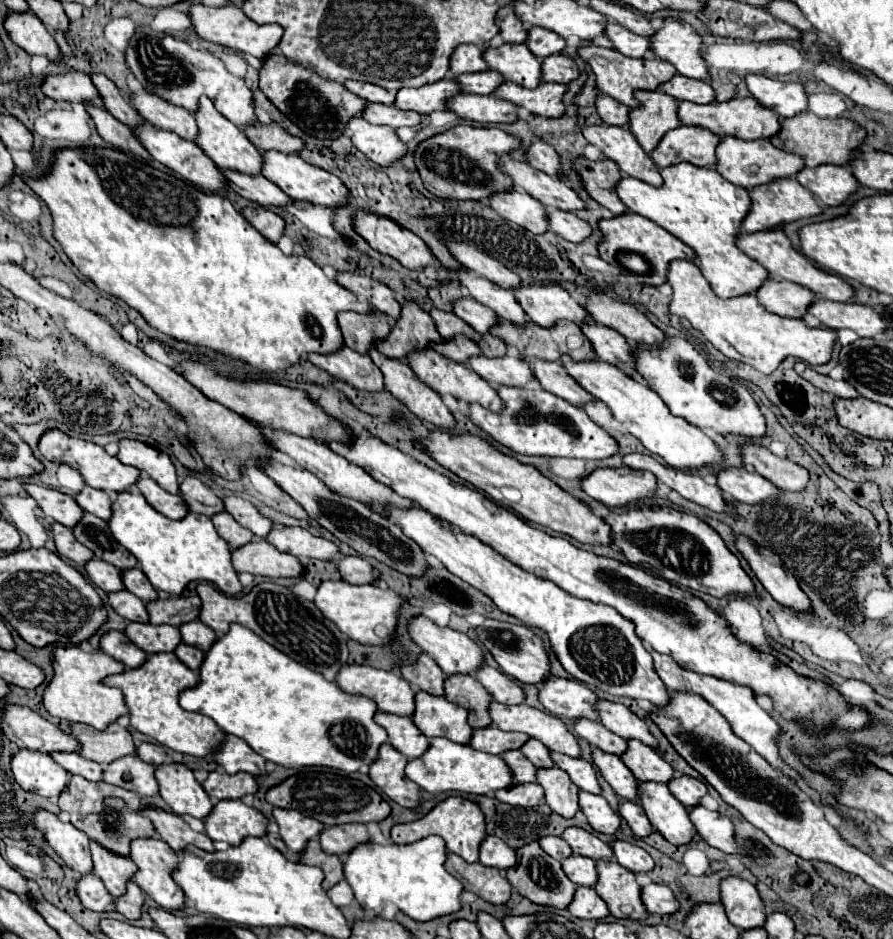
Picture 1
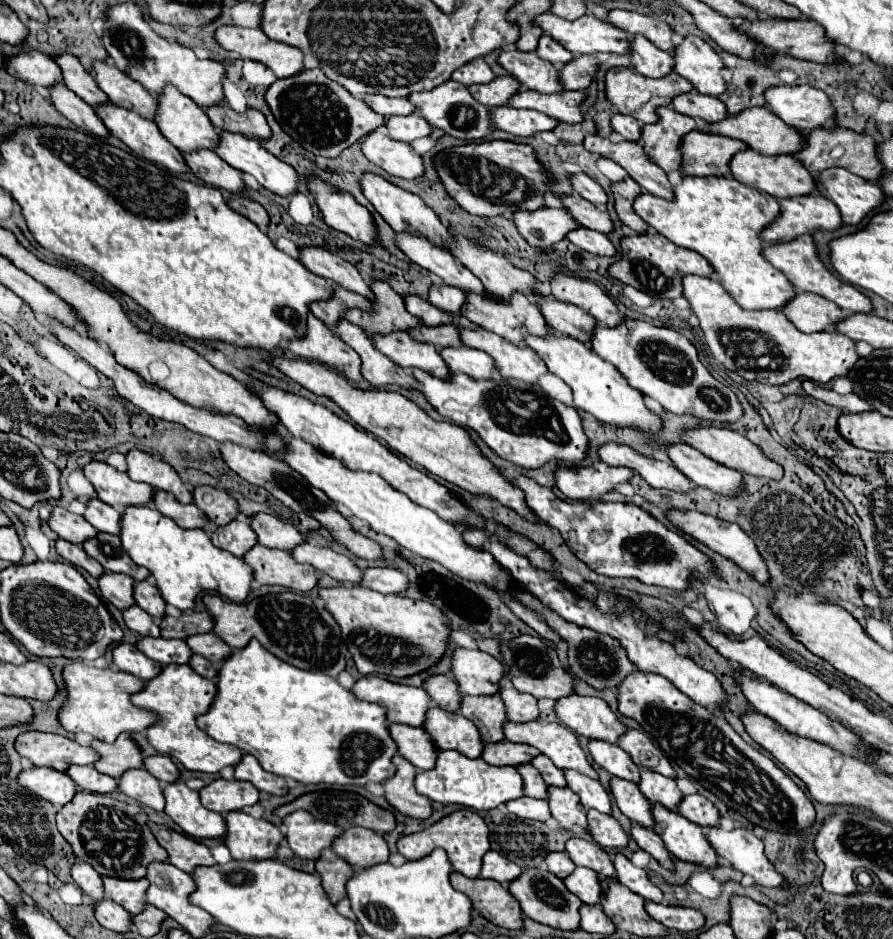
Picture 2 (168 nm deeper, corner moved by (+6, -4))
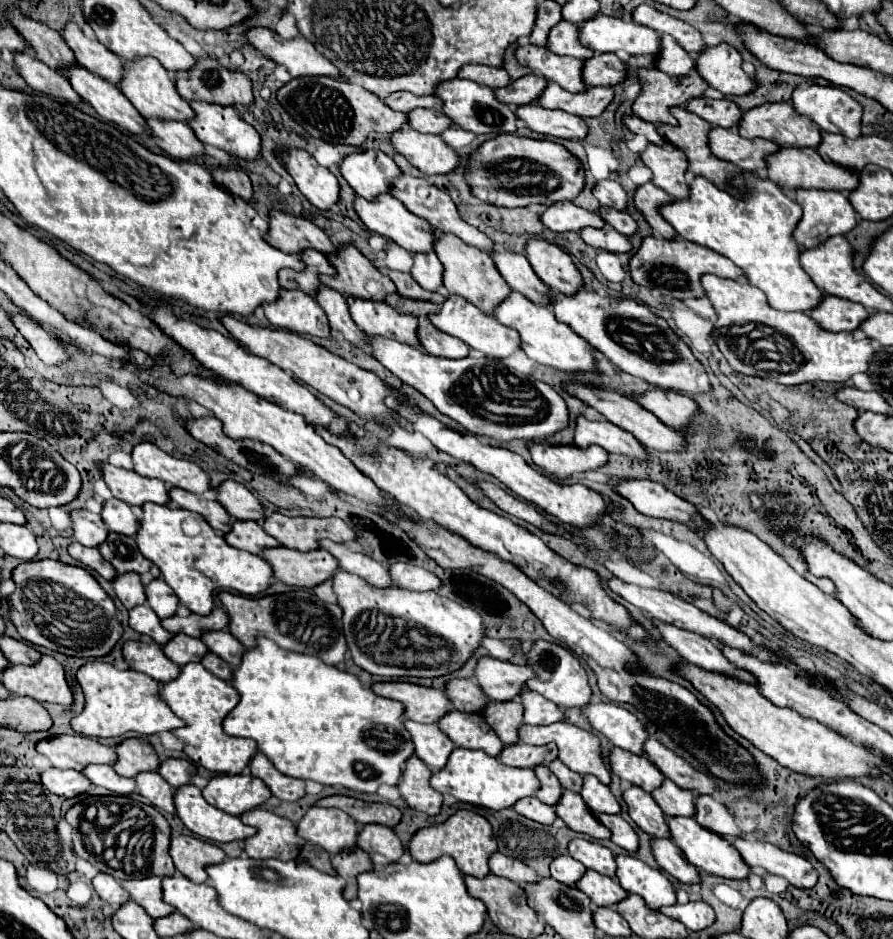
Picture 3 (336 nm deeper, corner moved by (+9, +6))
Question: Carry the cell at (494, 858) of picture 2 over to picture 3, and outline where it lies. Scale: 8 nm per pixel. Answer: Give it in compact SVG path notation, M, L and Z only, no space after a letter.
M493 853L491 861L489 861L489 867L491 867L493 875L505 877L505 879L515 881L519 885L539 881L539 875L531 867L527 867L525 863L521 863L517 859L509 859L507 855L501 855L501 853Z

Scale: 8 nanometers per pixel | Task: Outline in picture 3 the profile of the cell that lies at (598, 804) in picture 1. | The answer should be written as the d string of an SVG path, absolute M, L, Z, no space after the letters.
M597 815L597 817L613 833L611 841L615 845L623 847L629 853L635 853L639 849L639 837L623 817L619 817L619 815Z

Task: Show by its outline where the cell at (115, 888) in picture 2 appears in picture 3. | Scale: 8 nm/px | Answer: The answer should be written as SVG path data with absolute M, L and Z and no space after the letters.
M147 877L147 879L135 879L135 881L123 881L123 887L129 891L135 903L145 907L145 911L153 917L167 917L175 913L171 905L163 901L163 889L161 889L161 877Z

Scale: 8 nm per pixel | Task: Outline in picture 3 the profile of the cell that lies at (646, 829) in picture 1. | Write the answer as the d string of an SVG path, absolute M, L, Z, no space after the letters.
M651 839L651 845L653 845L655 859L665 873L675 877L683 885L699 885L701 883L697 867L693 867L685 859L685 853L671 839Z

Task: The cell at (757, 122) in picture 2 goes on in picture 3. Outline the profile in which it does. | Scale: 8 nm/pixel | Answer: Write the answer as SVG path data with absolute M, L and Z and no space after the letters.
M767 103L765 107L755 107L753 111L745 111L739 135L745 137L763 137L769 141L775 141L781 147L819 147L821 143L821 129L809 119L799 115L791 103Z

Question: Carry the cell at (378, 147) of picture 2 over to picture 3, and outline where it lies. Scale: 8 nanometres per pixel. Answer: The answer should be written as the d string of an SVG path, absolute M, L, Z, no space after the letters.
M411 127L391 135L393 147L421 173L447 175L459 167L459 155L437 135L425 135Z

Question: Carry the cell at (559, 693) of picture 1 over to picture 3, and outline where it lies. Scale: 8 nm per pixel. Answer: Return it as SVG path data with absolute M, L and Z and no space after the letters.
M591 703L583 709L583 715L589 717L591 725L615 747L643 755L643 743L649 739L647 727L627 709L621 709L613 703Z

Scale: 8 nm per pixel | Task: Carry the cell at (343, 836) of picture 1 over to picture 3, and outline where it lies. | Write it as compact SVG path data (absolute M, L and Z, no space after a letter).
M365 825L359 833L357 847L367 851L375 865L397 863L403 855L401 839L385 825Z

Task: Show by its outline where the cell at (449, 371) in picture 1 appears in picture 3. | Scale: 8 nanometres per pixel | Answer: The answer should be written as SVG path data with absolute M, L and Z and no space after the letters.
M347 297L347 303L349 303L349 313L355 325L363 333L419 345L417 343L417 317L409 313L399 313L393 307L389 307L385 301Z

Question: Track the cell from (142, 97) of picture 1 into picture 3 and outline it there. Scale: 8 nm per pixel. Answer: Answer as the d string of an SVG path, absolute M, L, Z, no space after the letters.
M67 23L61 31L65 43L75 53L75 59L81 67L87 67L89 71L95 71L97 75L105 77L111 83L119 83L123 61L113 55L105 45L101 45L97 39L85 37L85 33L75 23Z

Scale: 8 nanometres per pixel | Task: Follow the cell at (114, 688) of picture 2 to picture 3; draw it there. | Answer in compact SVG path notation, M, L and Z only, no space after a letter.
M87 661L79 673L77 673L77 681L85 693L85 709L81 715L75 715L71 725L73 731L85 737L121 737L125 733L139 733L139 735L157 735L161 731L173 731L179 727L185 727L185 721L179 719L171 707L159 697L159 683L151 677L147 677L145 673L139 671L121 671L109 663L103 661Z

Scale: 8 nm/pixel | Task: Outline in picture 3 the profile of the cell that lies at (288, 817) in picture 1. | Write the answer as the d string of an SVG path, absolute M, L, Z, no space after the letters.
M311 807L301 823L297 825L297 835L305 841L323 847L331 855L357 845L357 833L361 827L341 809Z

